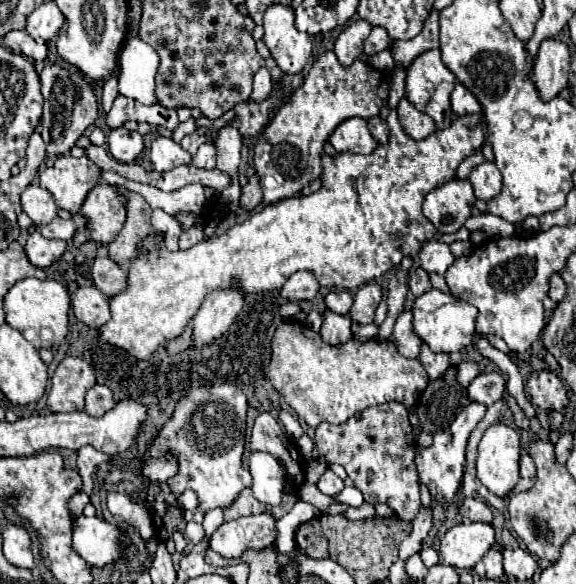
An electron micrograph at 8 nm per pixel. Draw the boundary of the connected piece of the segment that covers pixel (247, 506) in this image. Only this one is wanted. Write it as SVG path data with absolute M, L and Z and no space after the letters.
M245 488L237 500L225 508L225 518L239 518L239 516L247 516L247 514L259 514L263 512L267 506L263 502L259 502L253 494L251 494L251 488Z

